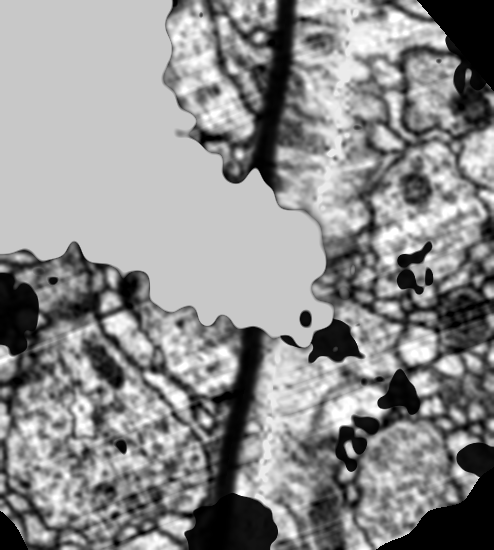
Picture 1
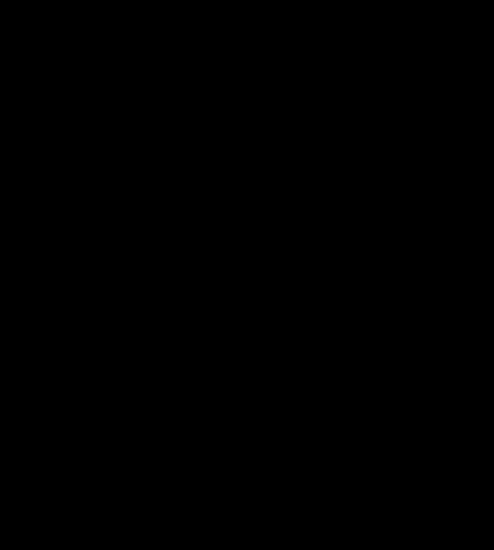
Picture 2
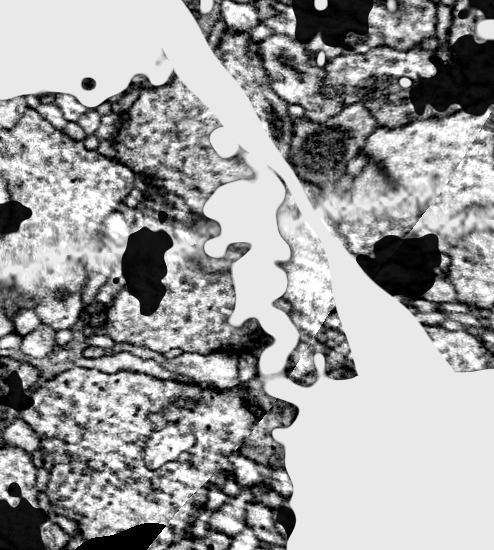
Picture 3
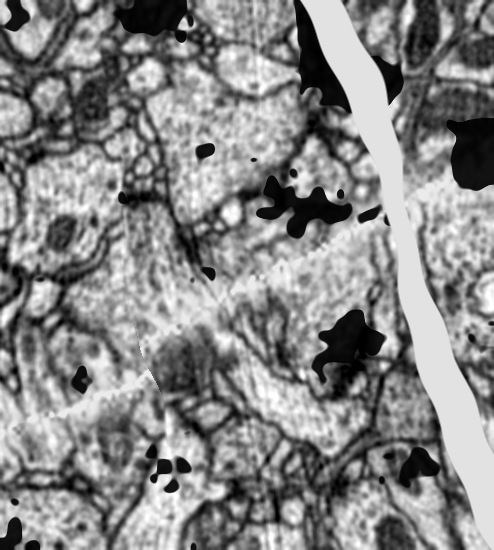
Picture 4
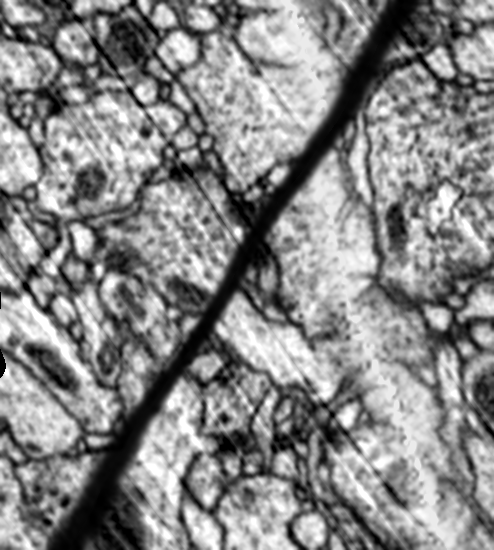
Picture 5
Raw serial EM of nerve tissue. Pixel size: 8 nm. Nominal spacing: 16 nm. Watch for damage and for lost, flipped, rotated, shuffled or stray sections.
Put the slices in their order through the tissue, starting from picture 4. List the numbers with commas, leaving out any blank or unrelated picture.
4, 3, 5, 1

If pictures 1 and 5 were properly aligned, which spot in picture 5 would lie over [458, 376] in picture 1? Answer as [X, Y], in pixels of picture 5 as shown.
[165, 3]

